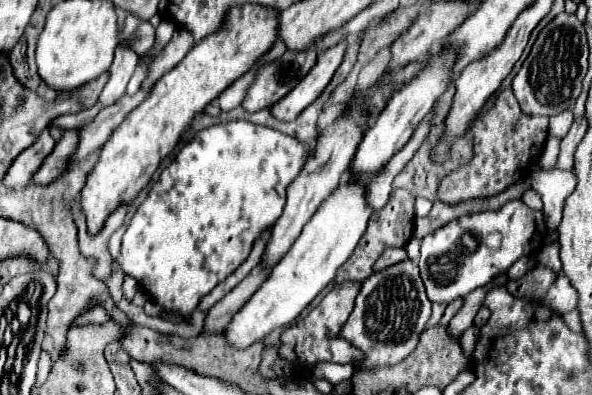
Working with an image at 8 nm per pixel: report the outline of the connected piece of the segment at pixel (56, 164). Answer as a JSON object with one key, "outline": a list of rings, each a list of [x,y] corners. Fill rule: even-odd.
{"outline":[[[79,127],[63,133],[61,141],[55,145],[51,155],[35,171],[35,175],[31,179],[33,185],[51,185],[57,177],[61,177],[67,171],[67,165],[69,165],[73,153],[77,149],[77,143],[79,143],[77,135],[79,135]]]}

